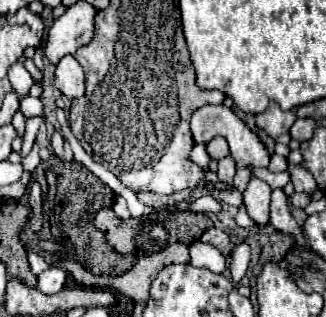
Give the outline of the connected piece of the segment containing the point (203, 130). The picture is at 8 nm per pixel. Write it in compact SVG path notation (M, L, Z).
M224 104L198 108L198 110L192 114L190 128L192 128L192 136L194 136L194 142L196 142L196 144L208 144L214 136L226 138L226 142L228 142L228 146L230 146L230 154L232 154L232 158L234 158L234 162L236 162L234 188L240 190L240 192L244 192L244 188L248 186L248 180L252 178L252 168L256 168L256 166L266 168L266 166L268 166L270 156L268 156L264 144L260 142L260 138L258 138L230 108L226 108Z

